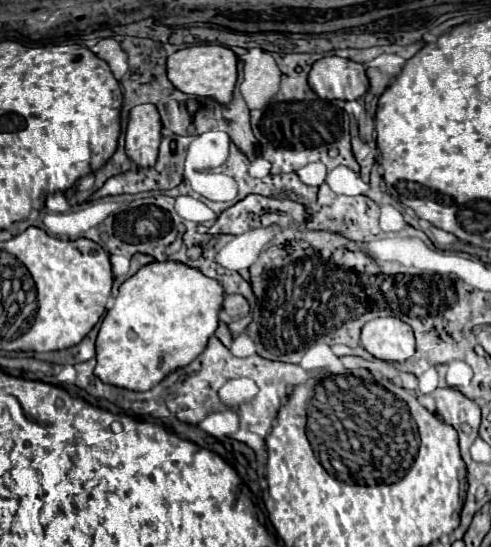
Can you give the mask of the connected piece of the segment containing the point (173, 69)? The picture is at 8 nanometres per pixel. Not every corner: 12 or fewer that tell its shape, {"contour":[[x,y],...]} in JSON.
{"contour":[[224,45],[168,57],[170,83],[230,103],[238,57]]}

